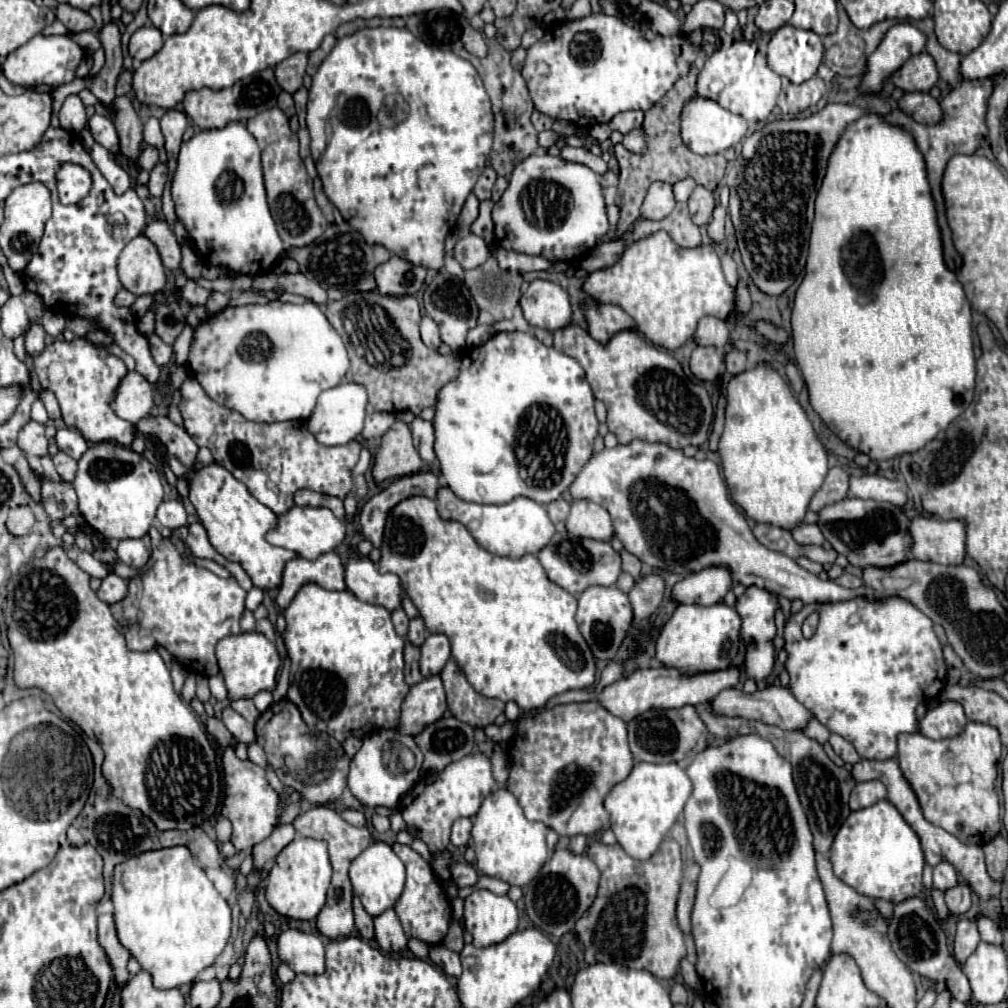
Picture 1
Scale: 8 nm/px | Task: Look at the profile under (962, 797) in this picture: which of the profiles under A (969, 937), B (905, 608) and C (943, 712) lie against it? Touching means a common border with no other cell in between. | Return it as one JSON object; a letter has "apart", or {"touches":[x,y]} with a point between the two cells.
{"A":"apart","B":{"touches":[898,736]},"C":{"touches":[944,738]}}

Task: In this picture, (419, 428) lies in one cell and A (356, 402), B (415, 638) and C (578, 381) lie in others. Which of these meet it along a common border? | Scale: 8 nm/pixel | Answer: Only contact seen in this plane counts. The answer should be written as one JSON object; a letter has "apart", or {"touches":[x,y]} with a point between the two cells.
{"A":"apart","B":"apart","C":{"touches":[434,440]}}

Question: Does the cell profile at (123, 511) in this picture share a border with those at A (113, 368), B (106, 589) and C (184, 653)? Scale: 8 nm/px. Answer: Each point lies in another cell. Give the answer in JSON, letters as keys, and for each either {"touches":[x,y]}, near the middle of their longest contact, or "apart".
{"A":{"touches":[110,441]},"B":"apart","C":{"touches":[148,531]}}

